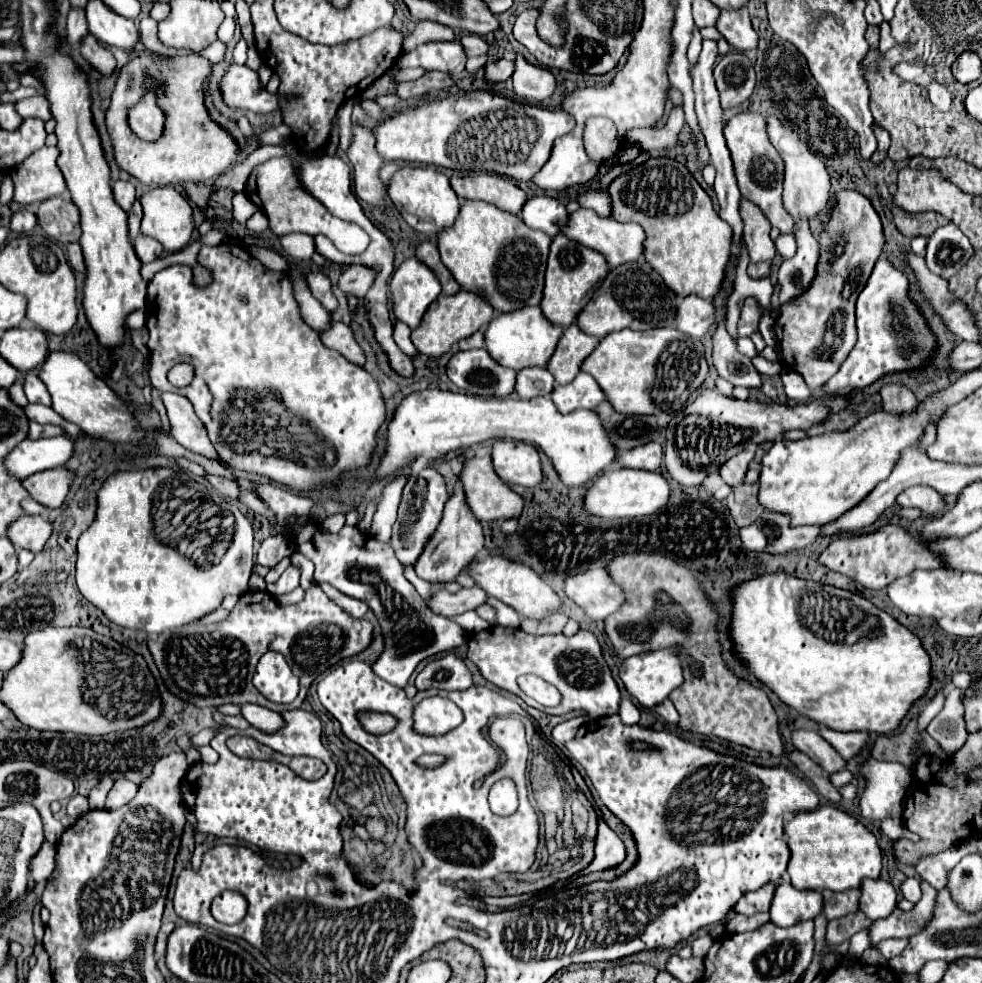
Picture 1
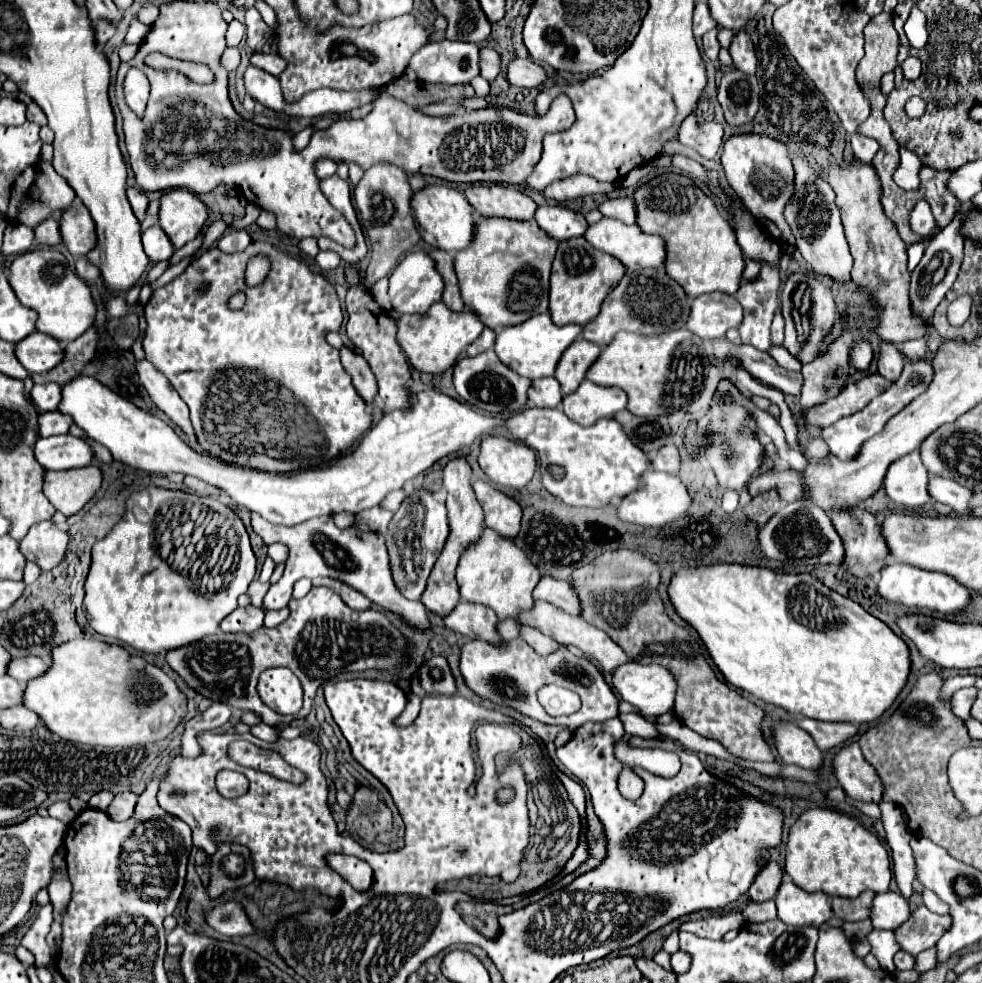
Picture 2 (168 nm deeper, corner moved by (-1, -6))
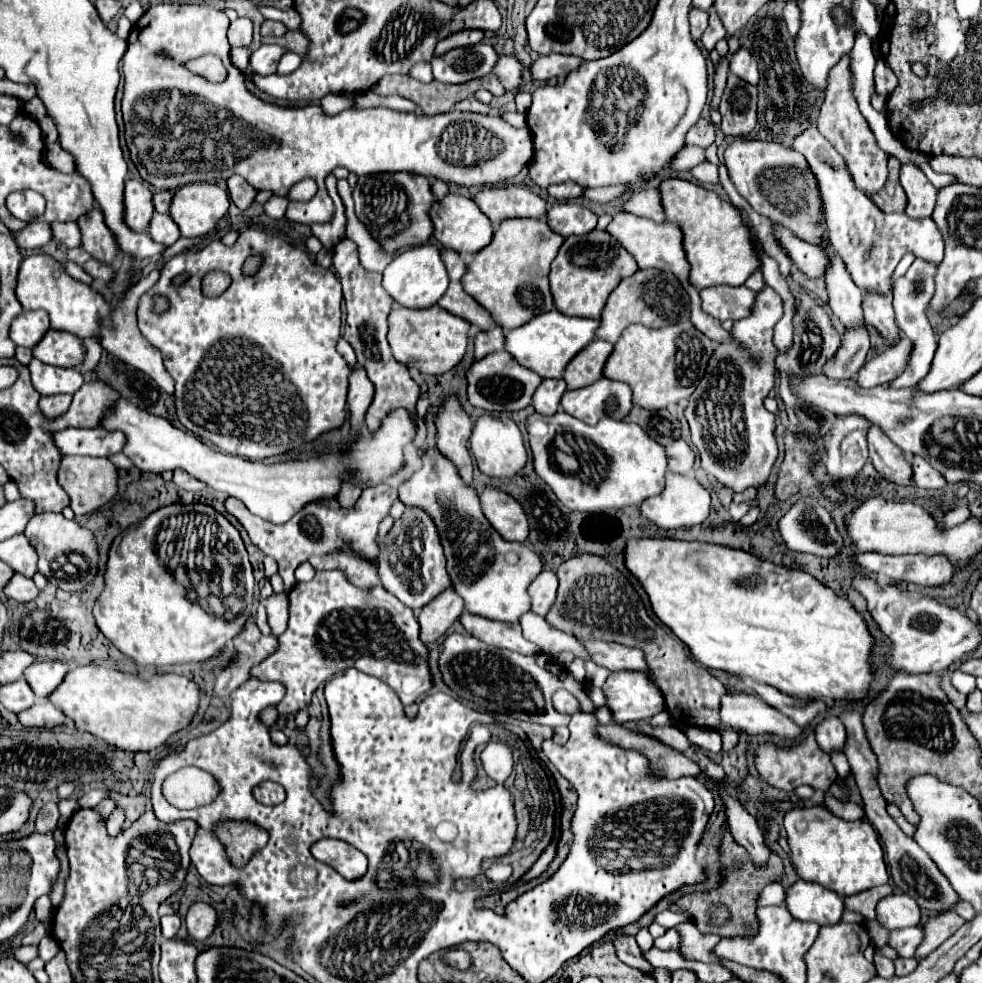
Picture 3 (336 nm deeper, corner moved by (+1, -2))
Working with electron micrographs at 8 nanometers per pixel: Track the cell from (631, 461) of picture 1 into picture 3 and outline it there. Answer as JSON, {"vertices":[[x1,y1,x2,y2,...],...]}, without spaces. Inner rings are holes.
{"vertices":[[675,440,671,446,667,446,667,458,669,458,669,470,675,474,693,474,693,462,695,454,687,446,685,440]]}

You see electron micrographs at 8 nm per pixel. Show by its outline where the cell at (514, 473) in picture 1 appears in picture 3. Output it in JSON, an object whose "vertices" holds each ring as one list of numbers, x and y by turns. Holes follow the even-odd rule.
{"vertices":[[483,414,477,418,471,434,471,454,477,460,477,466,483,474,493,478,511,478,515,476,527,462,527,452,523,446,523,436,517,424,511,418,495,418,491,414]]}

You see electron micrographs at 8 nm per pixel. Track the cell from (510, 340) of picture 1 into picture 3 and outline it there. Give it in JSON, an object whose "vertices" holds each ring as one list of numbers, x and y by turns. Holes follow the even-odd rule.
{"vertices":[[553,308,551,312,535,316,531,322,523,324,521,328,509,330,505,334,505,338,507,338,505,350,509,354,513,354,521,366,537,372,541,378,561,378,569,360,575,354,579,354,589,342,595,340,597,326,599,326,599,320,571,318]]}

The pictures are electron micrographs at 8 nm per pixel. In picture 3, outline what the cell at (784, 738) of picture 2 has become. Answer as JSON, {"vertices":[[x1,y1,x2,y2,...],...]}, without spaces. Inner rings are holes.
{"vertices":[[727,690,721,698,721,722,739,734,777,734,785,740,801,736,801,728,787,716,765,704,759,696]]}

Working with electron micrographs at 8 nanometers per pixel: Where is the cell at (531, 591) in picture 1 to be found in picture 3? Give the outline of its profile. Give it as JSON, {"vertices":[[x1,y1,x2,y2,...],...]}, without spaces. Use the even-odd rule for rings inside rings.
{"vertices":[[587,640,587,642,583,642,583,646,591,654,593,662,597,662,599,666,605,666,613,672,619,672,619,670,645,672,649,676,649,680,655,684,653,672,645,664,645,656,641,650,623,646,623,644,615,644,615,642,603,642,603,640]]}

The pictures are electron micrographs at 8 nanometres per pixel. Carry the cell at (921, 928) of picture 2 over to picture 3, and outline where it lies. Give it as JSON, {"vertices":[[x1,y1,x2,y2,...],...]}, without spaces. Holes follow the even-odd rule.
{"vertices":[[953,910,941,914,941,916,937,916,937,918,931,918,931,920,923,926,923,930,925,930,925,940,923,940,921,946,917,948,915,958,921,960,921,958,929,956,929,952,937,950,949,936,953,936,953,932,957,932,957,928,961,928,961,924,965,924,965,920,963,920,957,912,953,912]]}

